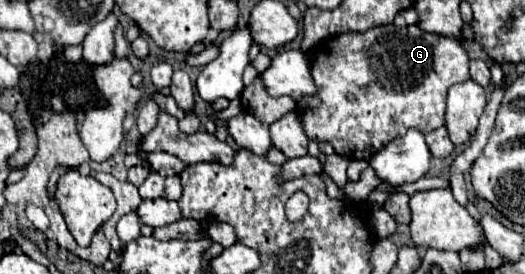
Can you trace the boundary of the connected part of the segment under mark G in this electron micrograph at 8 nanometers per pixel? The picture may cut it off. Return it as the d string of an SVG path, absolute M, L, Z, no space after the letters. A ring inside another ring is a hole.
M394 24L376 26L366 32L346 32L328 38L308 52L310 74L318 88L312 96L302 96L296 104L296 112L310 140L330 142L336 154L348 160L370 160L396 136L406 134L408 128L416 128L428 134L444 124L446 90L452 84L466 82L468 76L468 54L458 40L428 34L418 26L398 28Z

